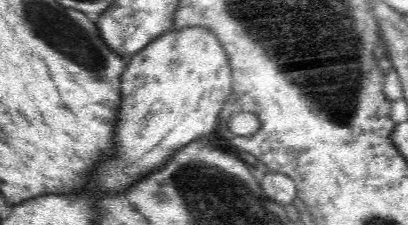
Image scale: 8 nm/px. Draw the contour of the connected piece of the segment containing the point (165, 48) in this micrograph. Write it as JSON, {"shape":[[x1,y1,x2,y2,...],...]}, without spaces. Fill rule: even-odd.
{"shape":[[202,26,166,30,158,39,148,43,142,51,127,60,120,85,122,105,118,113,120,123,116,129,118,155,110,163,102,163,96,173,102,191,124,189,132,179,154,173,158,167,162,167,180,145,210,137,210,133,216,131,220,110,232,91,232,70,224,46,212,30]]}

